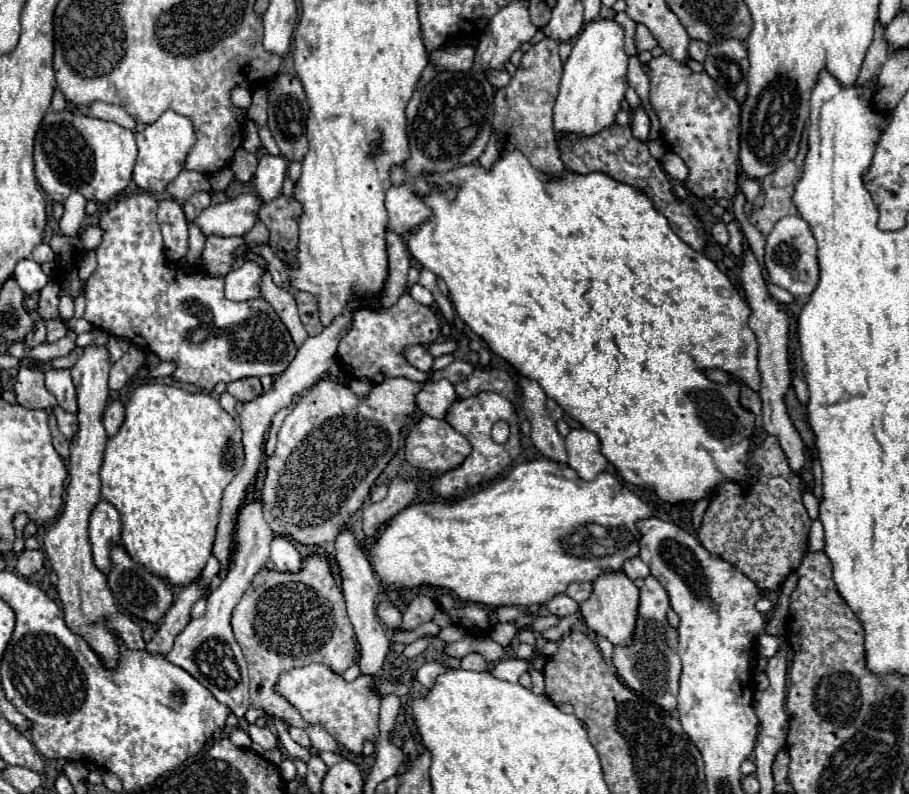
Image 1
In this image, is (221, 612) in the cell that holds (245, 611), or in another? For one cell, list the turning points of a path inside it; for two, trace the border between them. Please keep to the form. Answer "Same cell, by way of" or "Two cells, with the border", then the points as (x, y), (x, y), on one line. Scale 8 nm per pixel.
Two cells, with the border (248, 665), (241, 646), (237, 643), (232, 630), (232, 614), (234, 608), (249, 590), (254, 576), (262, 568), (269, 567)

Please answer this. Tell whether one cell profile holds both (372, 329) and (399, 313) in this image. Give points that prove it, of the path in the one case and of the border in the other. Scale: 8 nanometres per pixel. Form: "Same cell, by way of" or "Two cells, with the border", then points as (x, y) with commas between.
Same cell, by way of (371, 324)

